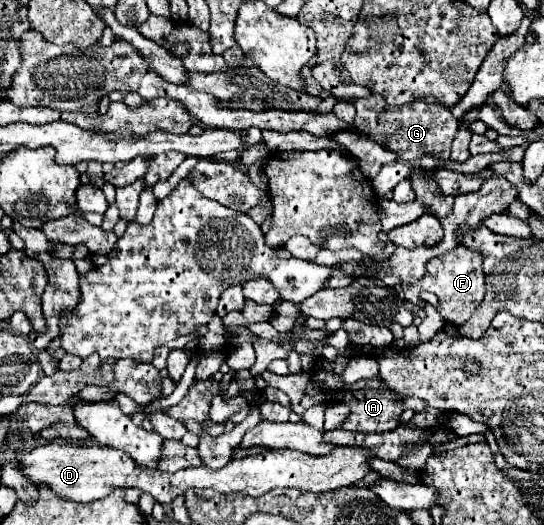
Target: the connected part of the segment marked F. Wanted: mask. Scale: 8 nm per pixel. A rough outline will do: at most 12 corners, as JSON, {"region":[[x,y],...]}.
{"region":[[459,245],[427,263],[405,297],[439,299],[447,323],[461,325],[485,297],[483,255]]}

